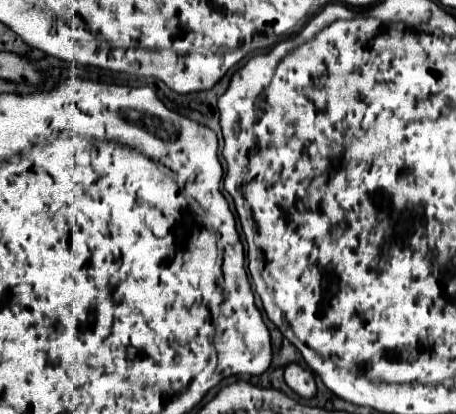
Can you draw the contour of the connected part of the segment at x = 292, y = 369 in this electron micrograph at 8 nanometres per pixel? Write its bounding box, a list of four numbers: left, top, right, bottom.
[285,363,315,397]

